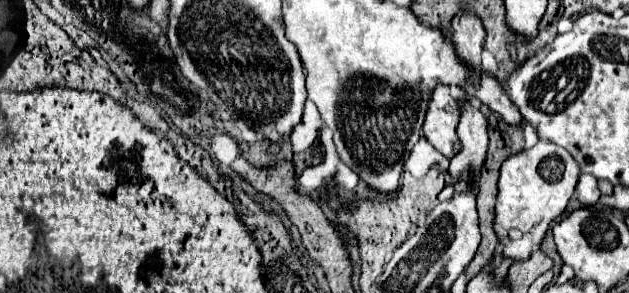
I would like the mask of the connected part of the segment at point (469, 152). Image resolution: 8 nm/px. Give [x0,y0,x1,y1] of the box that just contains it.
[448,100,488,182]

